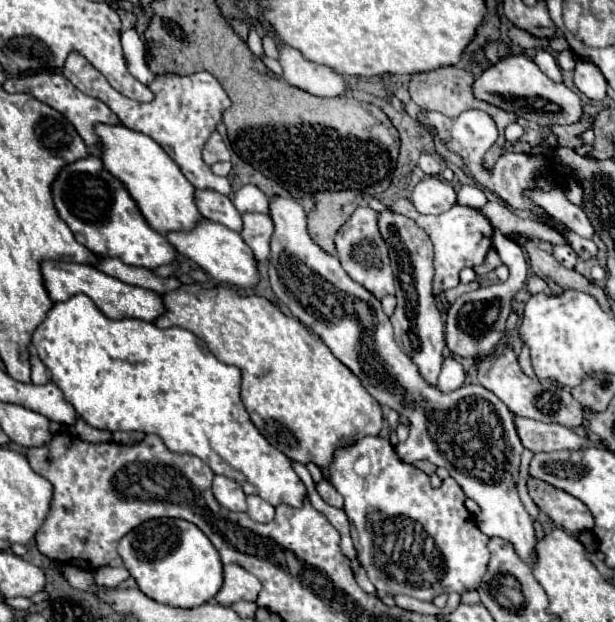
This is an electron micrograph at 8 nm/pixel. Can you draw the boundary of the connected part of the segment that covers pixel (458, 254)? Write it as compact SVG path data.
M399 198L391 204L391 208L399 214L405 214L407 218L415 220L429 236L435 246L435 278L433 278L433 294L445 292L447 288L453 288L459 284L459 272L465 266L479 266L485 260L487 250L491 248L491 236L493 236L493 226L491 222L475 208L455 204L443 214L431 216L431 214L419 214L415 206L411 206L409 198Z

